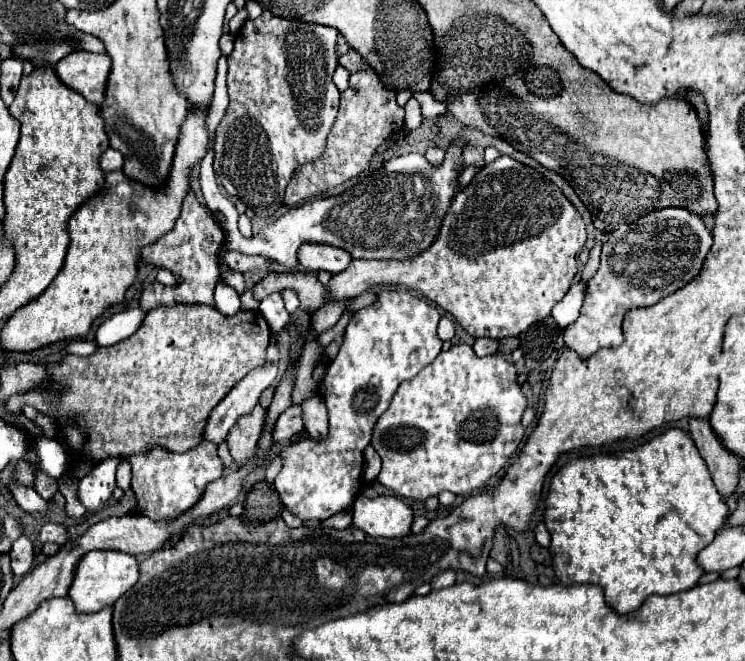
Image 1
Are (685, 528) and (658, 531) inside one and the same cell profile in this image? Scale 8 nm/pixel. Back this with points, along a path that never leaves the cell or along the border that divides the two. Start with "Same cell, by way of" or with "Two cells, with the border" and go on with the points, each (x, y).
Same cell, by way of (683, 526)

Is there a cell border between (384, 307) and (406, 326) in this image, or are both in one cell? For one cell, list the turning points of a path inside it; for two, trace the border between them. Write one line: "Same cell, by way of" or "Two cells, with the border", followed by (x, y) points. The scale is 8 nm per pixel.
Same cell, by way of (396, 316)

